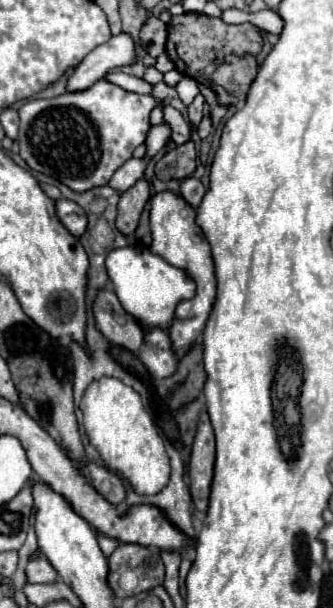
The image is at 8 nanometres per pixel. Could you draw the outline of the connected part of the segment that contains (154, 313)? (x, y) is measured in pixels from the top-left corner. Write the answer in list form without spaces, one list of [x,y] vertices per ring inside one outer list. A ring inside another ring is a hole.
[[[141,243],[113,249],[107,255],[107,273],[121,305],[143,325],[143,329],[167,329],[173,321],[177,303],[195,295],[195,283],[183,271],[163,261]]]

